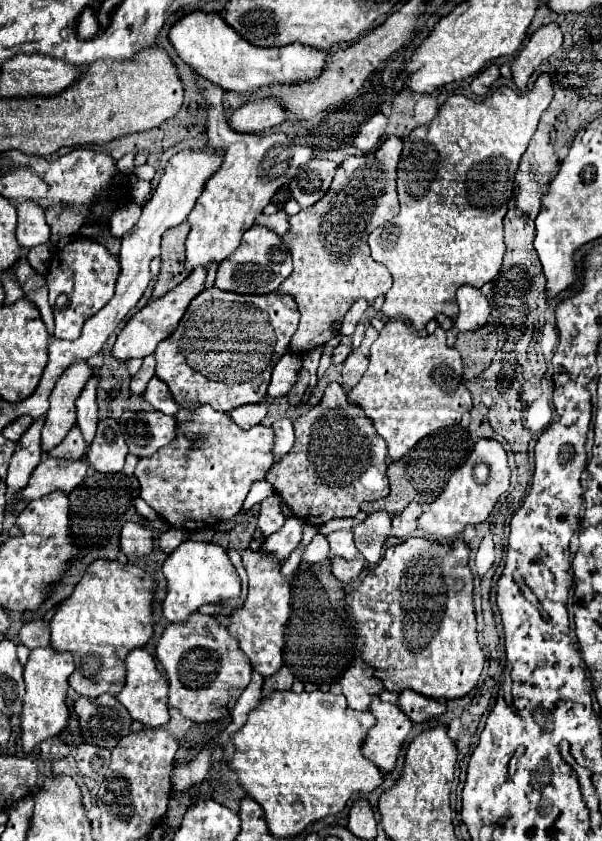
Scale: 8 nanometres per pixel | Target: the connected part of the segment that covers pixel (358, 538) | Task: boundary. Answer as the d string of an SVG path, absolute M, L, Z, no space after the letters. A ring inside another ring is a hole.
M377 511L355 525L355 545L367 563L377 563L383 555L383 545L391 537L391 515Z

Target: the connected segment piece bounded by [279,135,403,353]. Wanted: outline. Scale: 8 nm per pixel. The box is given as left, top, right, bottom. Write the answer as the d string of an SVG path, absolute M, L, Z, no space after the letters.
M389 135L375 153L347 157L339 165L329 193L317 205L289 217L291 233L283 241L291 247L293 273L279 289L295 297L301 317L299 329L291 339L293 351L303 353L323 345L339 333L345 313L357 299L373 303L375 297L389 291L391 277L383 265L371 259L367 237L397 215L395 179L401 149L403 137Z

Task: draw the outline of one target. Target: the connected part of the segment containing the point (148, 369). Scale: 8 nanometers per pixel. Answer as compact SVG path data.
M149 355L143 359L143 367L139 369L139 373L131 379L131 391L135 395L143 395L143 391L145 391L145 387L153 375L155 375L155 357Z

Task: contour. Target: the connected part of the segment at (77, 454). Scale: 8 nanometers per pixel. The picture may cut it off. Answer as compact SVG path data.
M75 425L69 435L63 439L61 445L57 445L55 449L49 451L47 457L57 457L57 459L69 459L69 461L77 461L87 453L87 443L79 431L79 427Z

